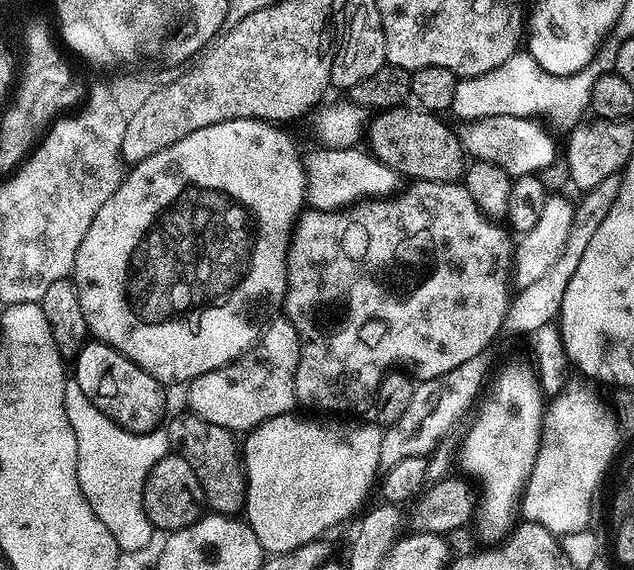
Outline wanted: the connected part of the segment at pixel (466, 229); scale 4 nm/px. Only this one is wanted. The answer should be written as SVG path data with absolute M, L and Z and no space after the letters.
M411 181L408 189L401 193L396 192L394 195L384 196L382 199L364 199L354 205L348 205L341 209L312 209L300 212L295 227L291 235L291 245L287 248L287 293L281 298L283 305L282 312L287 320L293 323L293 327L299 336L299 366L295 372L295 400L300 406L308 405L311 409L324 409L327 415L355 415L351 413L359 413L362 409L370 410L372 408L375 395L379 392L379 384L386 374L394 370L396 367L407 367L403 365L415 365L414 376L420 382L431 380L434 377L445 375L446 372L453 370L453 367L460 366L461 363L468 362L473 355L478 355L481 351L492 348L494 337L498 338L502 331L502 321L505 319L508 305L512 301L512 294L507 294L507 285L513 281L513 237L510 232L502 224L496 223L492 218L484 215L477 207L477 203L473 203L473 195L469 195L469 191L462 183L454 181Z

